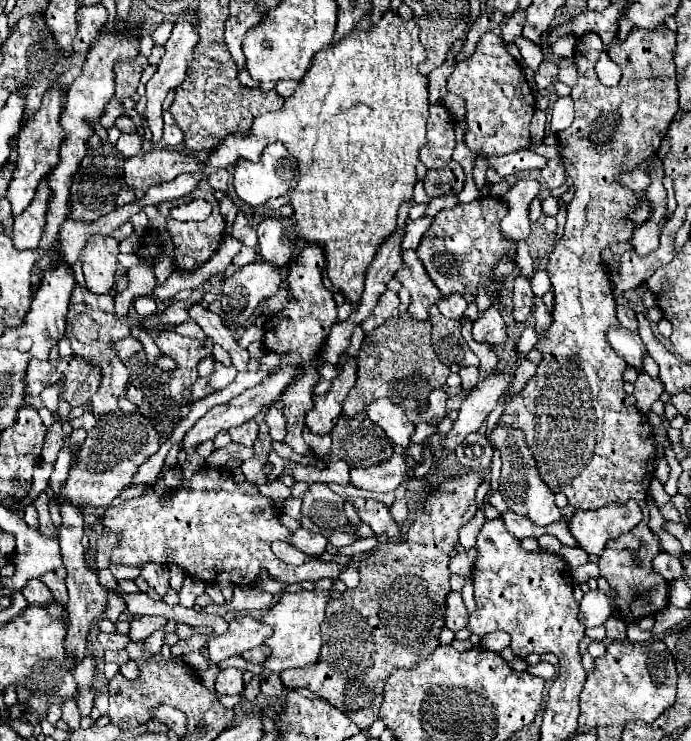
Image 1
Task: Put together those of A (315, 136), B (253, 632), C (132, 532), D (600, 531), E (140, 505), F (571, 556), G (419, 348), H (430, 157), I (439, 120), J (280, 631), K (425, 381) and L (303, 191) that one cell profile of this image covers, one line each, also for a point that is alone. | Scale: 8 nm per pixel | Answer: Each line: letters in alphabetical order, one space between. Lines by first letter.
A L
B
C E
D
F
G K
H I
J

